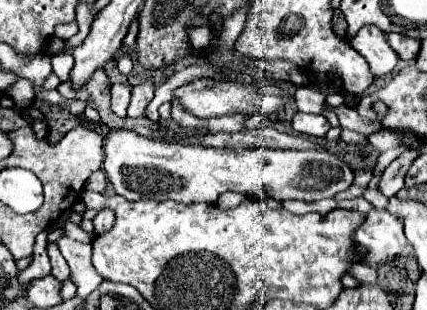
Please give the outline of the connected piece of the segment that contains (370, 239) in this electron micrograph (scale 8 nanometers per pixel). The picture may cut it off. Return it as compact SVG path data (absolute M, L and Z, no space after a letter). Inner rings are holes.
M372 210L366 222L354 232L354 250L364 266L380 268L398 258L408 240L402 232L402 220L386 210Z

